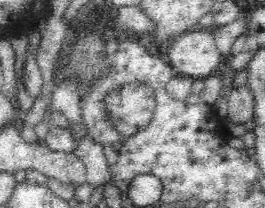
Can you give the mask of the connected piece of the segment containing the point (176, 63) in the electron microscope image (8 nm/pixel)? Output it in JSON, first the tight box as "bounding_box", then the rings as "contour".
{"bounding_box":[165,29,226,79],"contour":[[[209,29],[178,36],[165,51],[169,64],[180,76],[205,79],[218,71],[226,57],[221,55]]]}

